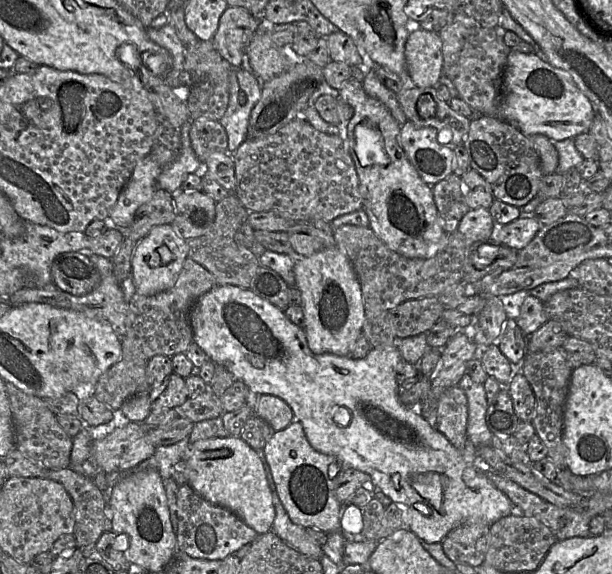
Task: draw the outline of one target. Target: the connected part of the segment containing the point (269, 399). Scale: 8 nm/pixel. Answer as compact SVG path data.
M270 394L259 396L256 415L266 421L274 432L287 428L295 420L291 407L283 399Z

